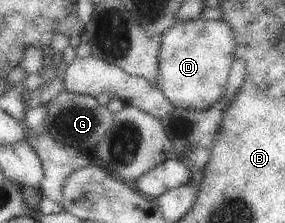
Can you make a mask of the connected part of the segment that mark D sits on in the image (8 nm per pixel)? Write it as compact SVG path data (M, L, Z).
M191 20L177 22L161 35L159 67L155 88L171 102L173 110L203 112L221 101L229 78L229 68L235 60L234 29L227 22Z

